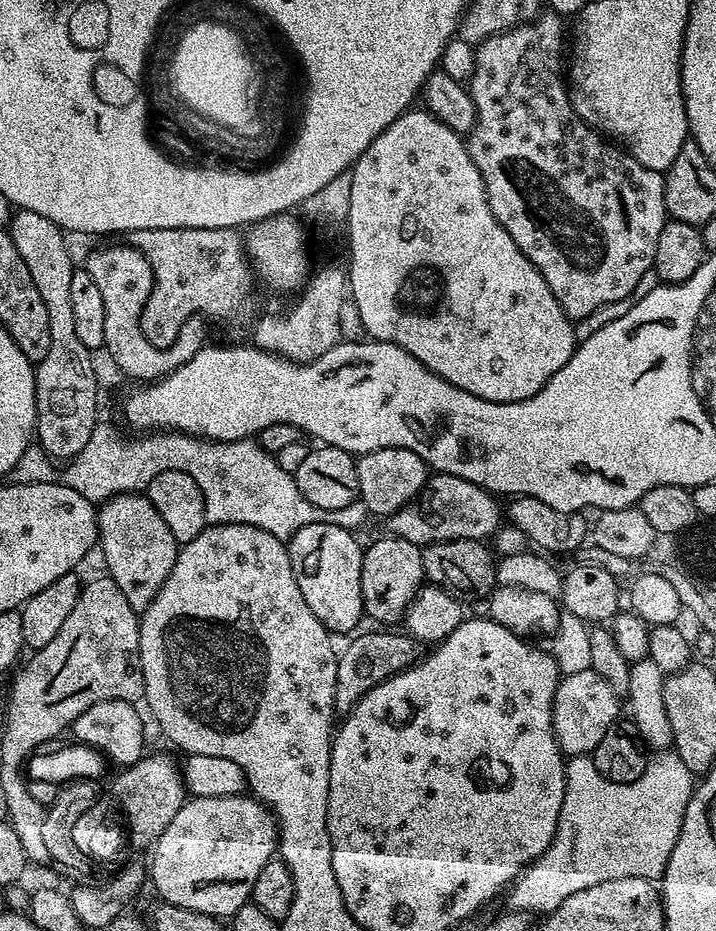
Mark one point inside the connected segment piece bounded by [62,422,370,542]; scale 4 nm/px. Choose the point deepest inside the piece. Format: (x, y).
(241, 482)

